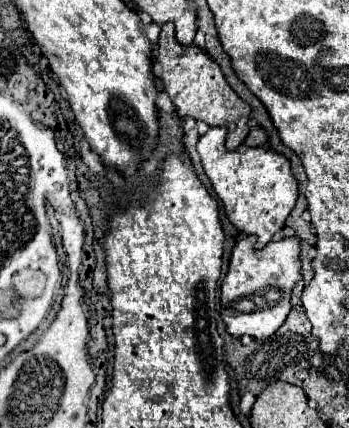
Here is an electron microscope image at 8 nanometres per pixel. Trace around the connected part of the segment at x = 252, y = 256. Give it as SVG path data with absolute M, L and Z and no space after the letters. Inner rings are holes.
M243 236L229 262L229 272L221 284L221 318L227 332L235 338L249 334L253 338L269 338L287 318L291 310L291 290L301 280L301 240L289 236L271 240L265 248L253 248L253 236Z

